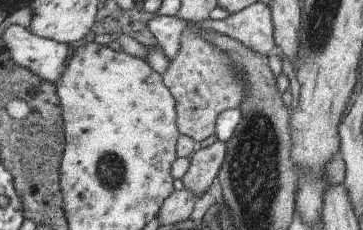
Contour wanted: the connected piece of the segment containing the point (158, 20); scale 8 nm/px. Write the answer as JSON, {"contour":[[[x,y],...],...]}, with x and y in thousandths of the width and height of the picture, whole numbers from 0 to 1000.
{"contour":[[[427,70],[405,87],[397,130],[405,130],[433,178],[444,230],[471,261],[493,213],[493,161],[504,126],[521,117],[515,91],[485,70]]]}

